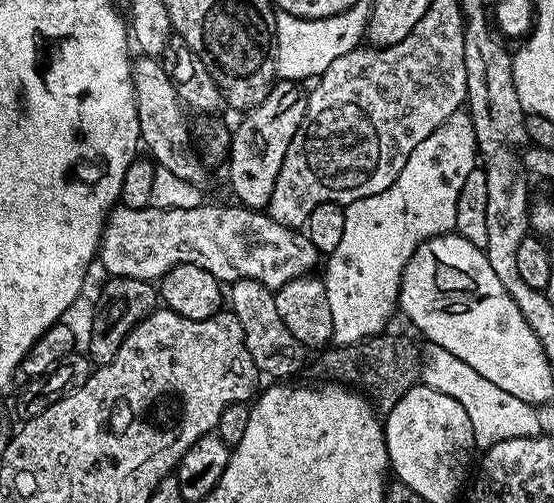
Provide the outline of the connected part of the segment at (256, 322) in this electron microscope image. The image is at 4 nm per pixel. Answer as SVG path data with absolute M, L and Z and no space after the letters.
M241 278L228 286L228 306L240 320L240 328L244 328L244 336L248 344L248 352L252 352L252 360L256 368L263 374L271 374L271 379L286 380L302 366L304 347L288 332L288 324L280 320L280 312L276 309L274 291L256 280Z

